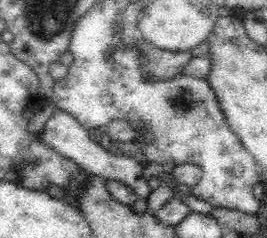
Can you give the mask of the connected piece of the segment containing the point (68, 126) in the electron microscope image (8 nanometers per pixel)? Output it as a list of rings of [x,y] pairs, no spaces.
[[[54,107],[53,115],[38,134],[38,141],[47,144],[59,155],[71,158],[75,164],[77,163],[82,170],[86,170],[89,174],[100,175],[105,180],[123,182],[142,199],[146,199],[151,192],[148,186],[149,181],[145,179],[143,173],[144,166],[136,158],[132,158],[126,154],[122,156],[112,155],[112,153],[102,148],[96,141],[92,141],[89,131],[85,127],[82,127],[78,120],[64,111],[64,109]]]

